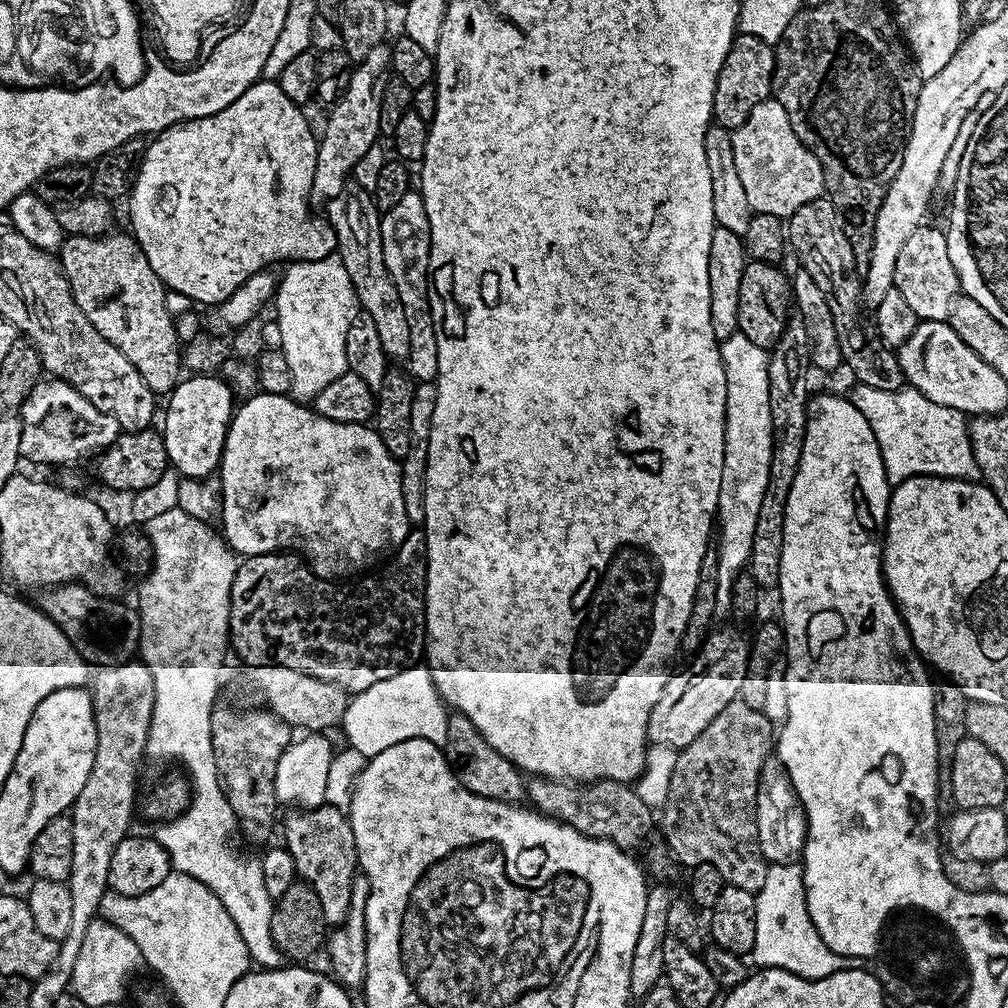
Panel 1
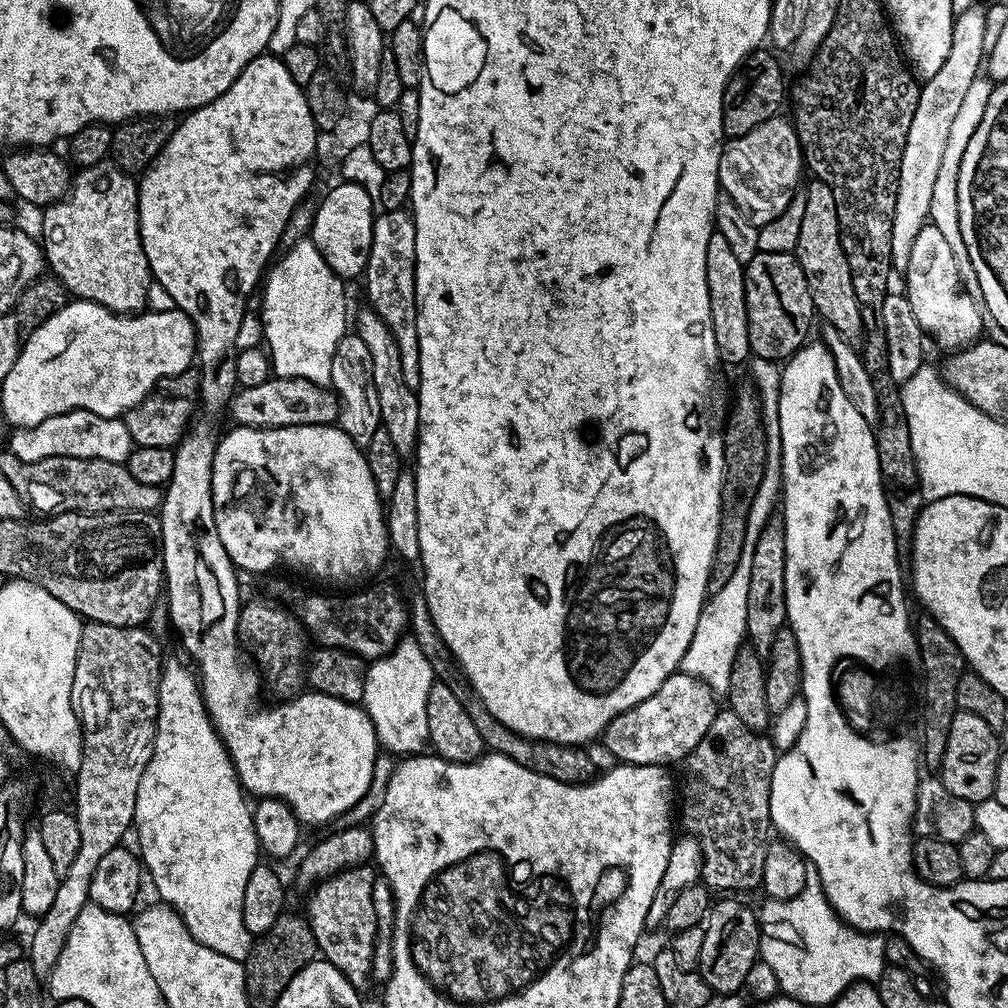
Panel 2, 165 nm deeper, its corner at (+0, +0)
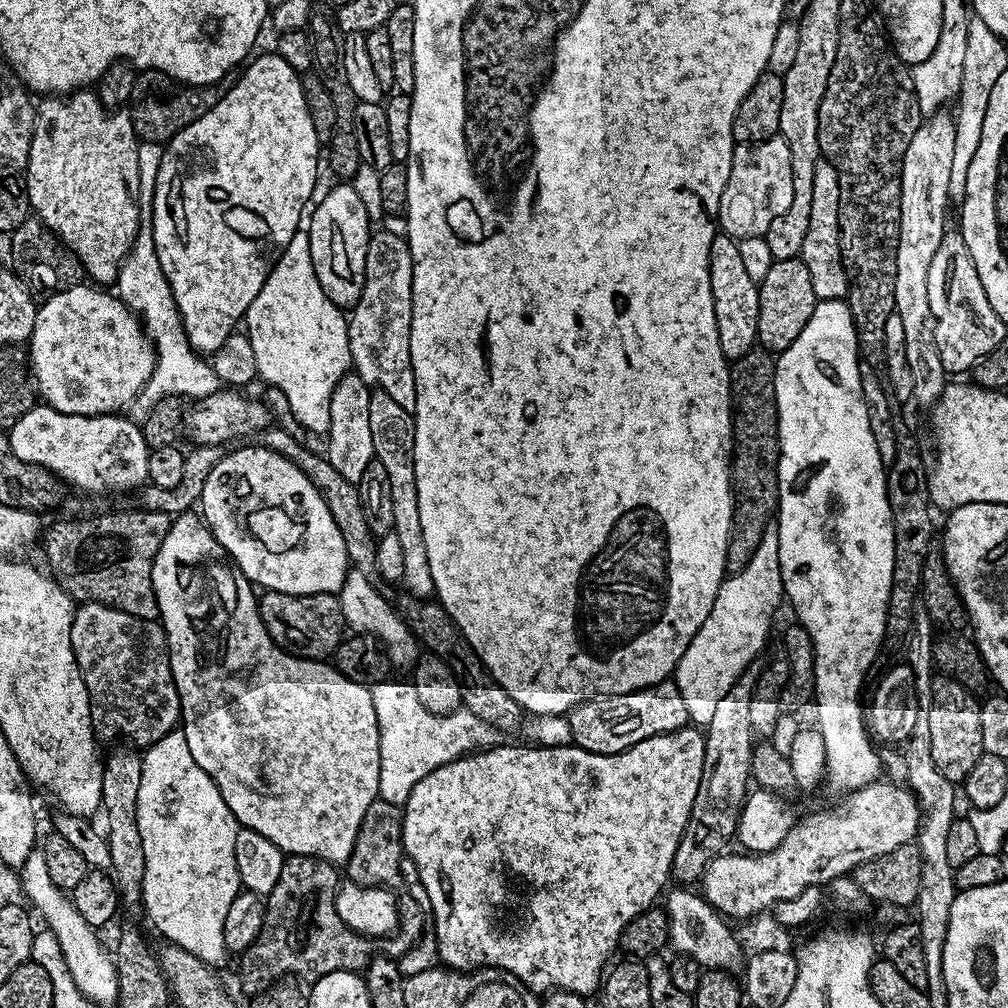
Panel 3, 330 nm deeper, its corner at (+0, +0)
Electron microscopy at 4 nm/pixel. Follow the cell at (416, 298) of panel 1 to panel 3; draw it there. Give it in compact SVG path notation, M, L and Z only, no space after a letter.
M373 231L366 246L362 294L348 316L352 368L373 389L390 394L398 406L416 407L416 383L410 362L412 325L412 255L408 241L396 232Z

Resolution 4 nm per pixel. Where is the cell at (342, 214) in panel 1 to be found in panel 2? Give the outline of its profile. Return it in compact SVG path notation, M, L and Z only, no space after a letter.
M364 310L360 317L355 317L355 331L366 342L373 363L373 384L377 391L378 405L381 410L381 425L394 441L394 450L402 458L408 458L416 451L416 443L420 437L420 415L418 406L420 397L410 386L406 386L406 377L402 374L402 354L398 354L398 342L390 334L386 322L378 318L371 310Z

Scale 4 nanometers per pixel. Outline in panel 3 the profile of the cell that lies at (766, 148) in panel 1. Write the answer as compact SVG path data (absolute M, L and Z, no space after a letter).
M777 134L757 144L736 144L732 150L730 178L722 190L718 228L723 235L739 242L746 238L764 236L770 222L786 210L794 198L794 174L790 170L790 146Z

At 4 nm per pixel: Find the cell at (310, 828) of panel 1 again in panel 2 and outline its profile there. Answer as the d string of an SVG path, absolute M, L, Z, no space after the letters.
M368 866L336 872L313 887L316 889L308 900L308 912L306 911L306 919L316 939L319 955L329 960L358 990L364 990L373 979L372 960L375 958L378 930L374 906L374 884L377 879L377 873Z

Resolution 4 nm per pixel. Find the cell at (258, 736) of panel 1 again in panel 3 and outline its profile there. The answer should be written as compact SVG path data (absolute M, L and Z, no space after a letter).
M265 591L259 597L260 617L275 644L289 651L294 656L303 656L306 660L323 660L335 657L336 647L345 639L346 627L340 605L340 597L334 592L322 594L286 594L285 592Z

